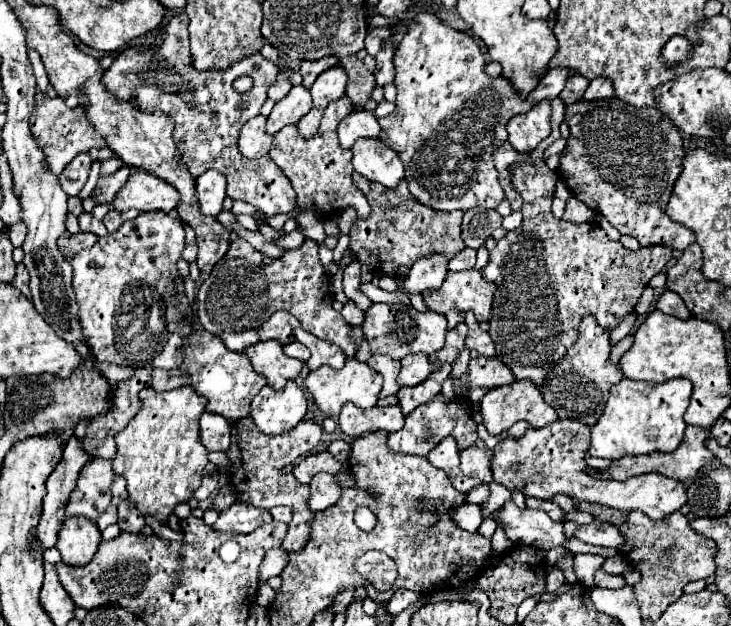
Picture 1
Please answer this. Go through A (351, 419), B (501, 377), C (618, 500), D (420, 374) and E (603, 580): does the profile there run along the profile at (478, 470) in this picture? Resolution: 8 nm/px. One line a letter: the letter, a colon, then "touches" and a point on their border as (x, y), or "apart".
A: apart
B: apart
C: touches (490, 466)
D: apart
E: apart

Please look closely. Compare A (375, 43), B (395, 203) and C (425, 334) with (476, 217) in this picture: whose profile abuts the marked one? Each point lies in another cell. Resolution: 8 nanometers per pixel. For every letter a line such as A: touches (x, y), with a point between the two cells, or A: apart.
A: apart
B: touches (460, 230)
C: apart

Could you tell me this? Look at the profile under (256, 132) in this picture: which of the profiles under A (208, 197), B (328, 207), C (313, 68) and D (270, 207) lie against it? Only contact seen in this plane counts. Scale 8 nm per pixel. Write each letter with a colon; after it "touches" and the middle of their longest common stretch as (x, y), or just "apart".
A: apart
B: touches (271, 146)
C: apart
D: touches (237, 141)

